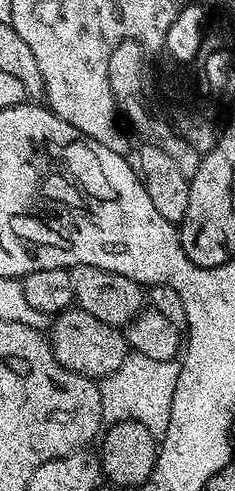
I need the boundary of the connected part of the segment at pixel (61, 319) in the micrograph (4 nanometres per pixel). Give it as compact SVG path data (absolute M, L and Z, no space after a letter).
M77 306L62 311L53 319L48 341L53 349L54 359L62 367L96 380L101 380L114 372L128 353L125 333L119 327L97 320L91 313L84 312Z

